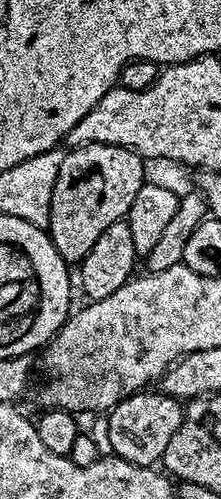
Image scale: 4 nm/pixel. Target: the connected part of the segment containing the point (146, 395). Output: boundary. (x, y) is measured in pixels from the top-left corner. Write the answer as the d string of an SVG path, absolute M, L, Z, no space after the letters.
M141 389L126 396L123 401L117 403L111 411L107 412L108 419L108 443L112 446L111 454L117 459L125 459L131 463L137 463L143 467L159 464L166 453L166 445L170 445L170 437L178 433L178 429L184 424L184 407L181 400L165 395L156 389Z

